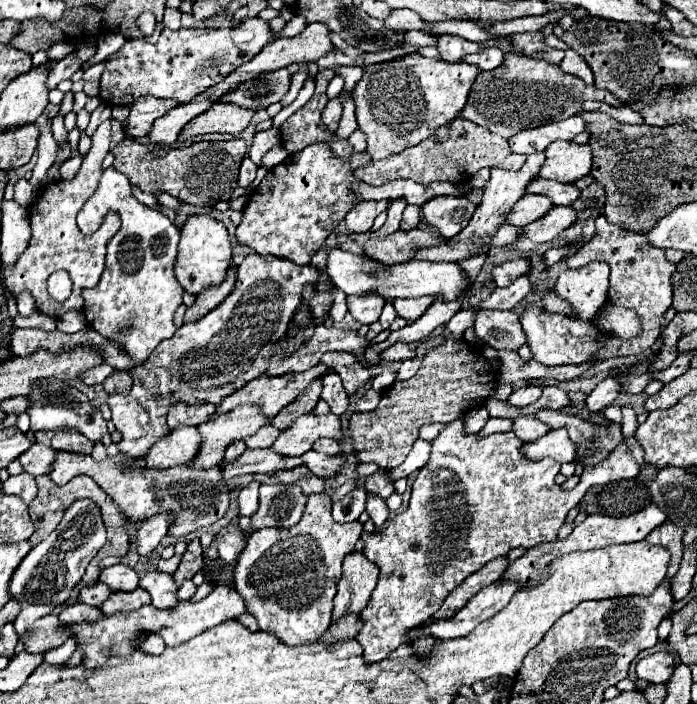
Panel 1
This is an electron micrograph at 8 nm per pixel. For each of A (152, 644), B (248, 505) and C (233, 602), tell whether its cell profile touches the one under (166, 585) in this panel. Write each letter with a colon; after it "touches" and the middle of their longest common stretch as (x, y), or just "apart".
A: apart
B: apart
C: touches (163, 608)

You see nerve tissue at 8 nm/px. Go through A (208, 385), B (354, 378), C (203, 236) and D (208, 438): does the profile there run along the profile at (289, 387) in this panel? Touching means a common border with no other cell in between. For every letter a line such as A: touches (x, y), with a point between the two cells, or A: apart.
A: touches (241, 387)
B: touches (325, 365)
C: apart
D: touches (246, 404)

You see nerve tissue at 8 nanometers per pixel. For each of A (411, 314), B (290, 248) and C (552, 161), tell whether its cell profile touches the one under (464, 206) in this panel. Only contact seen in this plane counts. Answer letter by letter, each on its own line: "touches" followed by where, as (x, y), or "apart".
A: apart
B: touches (441, 195)
C: apart

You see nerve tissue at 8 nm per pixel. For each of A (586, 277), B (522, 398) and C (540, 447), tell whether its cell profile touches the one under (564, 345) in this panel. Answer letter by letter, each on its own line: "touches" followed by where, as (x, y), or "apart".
A: touches (580, 319)
B: apart
C: apart

